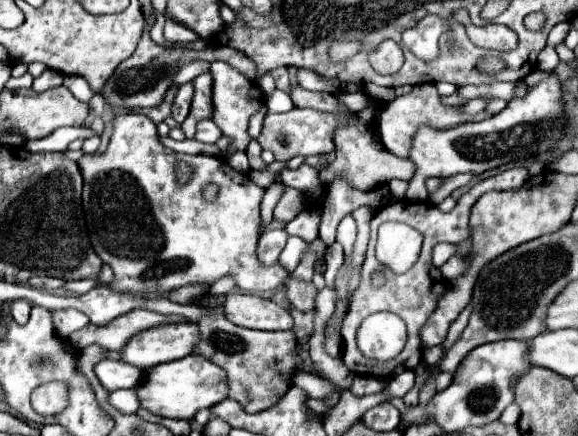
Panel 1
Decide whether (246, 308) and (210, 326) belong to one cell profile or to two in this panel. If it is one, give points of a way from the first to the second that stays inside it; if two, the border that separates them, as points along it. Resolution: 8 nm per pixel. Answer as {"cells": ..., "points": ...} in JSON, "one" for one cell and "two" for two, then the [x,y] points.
{"cells":"two","points":[[222,306],[224,316],[228,319],[228,322],[239,327],[272,332],[293,328]]}

